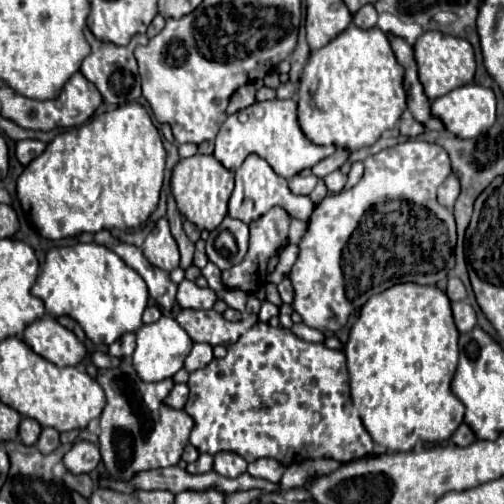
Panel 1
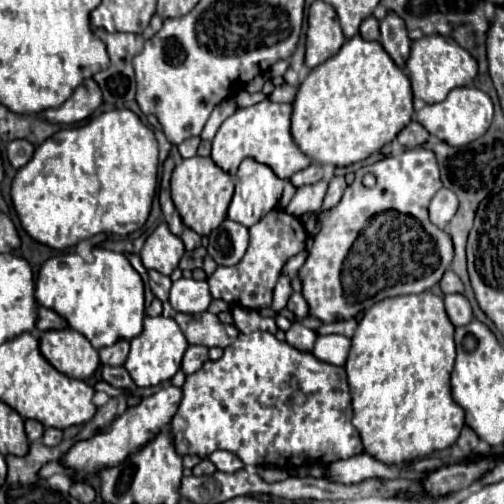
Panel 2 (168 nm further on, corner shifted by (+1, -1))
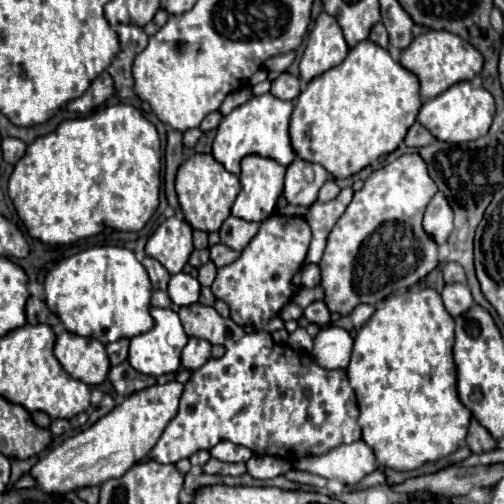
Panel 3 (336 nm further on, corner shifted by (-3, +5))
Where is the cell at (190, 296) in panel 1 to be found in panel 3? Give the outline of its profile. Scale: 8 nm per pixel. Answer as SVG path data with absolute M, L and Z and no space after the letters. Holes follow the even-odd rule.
M184 272L174 274L168 282L168 296L176 306L194 304L200 296L200 282Z

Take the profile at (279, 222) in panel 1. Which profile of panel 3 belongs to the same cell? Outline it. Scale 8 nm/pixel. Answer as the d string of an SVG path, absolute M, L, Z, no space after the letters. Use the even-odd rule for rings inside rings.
M272 214L262 222L260 232L250 240L242 256L224 268L218 268L212 292L230 306L230 318L236 324L258 328L280 314L284 304L288 304L298 292L292 278L304 266L310 238L310 228L300 216Z

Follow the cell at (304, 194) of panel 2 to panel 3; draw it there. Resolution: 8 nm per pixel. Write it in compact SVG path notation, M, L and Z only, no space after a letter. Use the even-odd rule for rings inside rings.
M328 180L328 182L320 188L320 196L318 196L318 200L320 200L320 202L330 202L332 198L338 196L338 192L340 192L338 184L336 184L334 180Z

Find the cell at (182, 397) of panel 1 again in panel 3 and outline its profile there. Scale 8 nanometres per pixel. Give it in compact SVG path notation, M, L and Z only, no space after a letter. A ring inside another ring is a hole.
M174 380L130 394L94 426L78 432L74 438L64 440L60 446L50 448L44 458L40 456L40 460L30 468L28 474L46 494L66 494L122 476L154 448L164 428L178 412L182 390L184 386Z

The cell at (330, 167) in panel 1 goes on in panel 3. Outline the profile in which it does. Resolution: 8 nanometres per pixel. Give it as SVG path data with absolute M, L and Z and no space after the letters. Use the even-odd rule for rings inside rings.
M296 158L286 170L284 198L292 206L312 206L318 198L318 190L328 180L328 172L320 164L304 162Z

